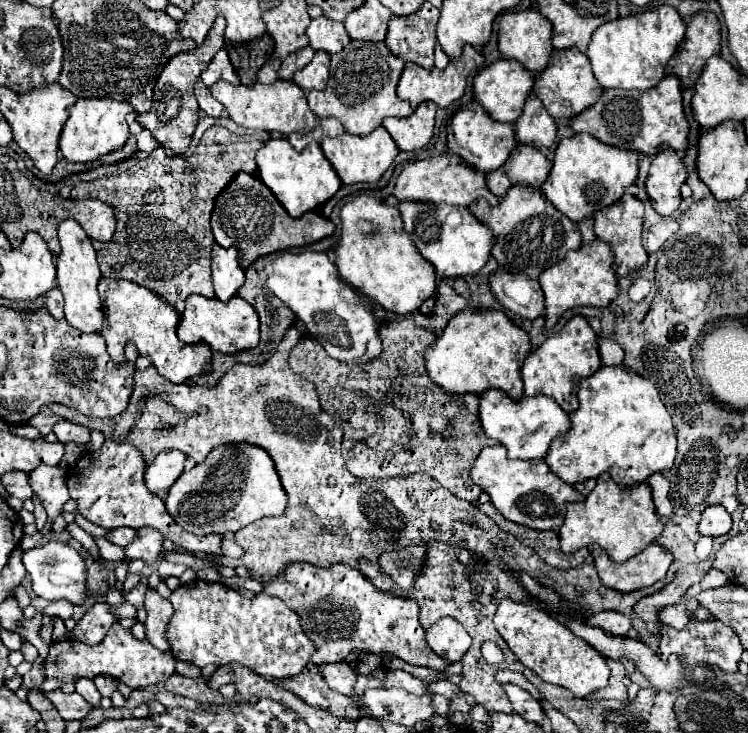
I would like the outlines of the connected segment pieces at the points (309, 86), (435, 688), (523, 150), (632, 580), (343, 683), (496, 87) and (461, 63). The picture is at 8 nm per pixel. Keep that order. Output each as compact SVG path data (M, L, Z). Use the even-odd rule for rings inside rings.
M320 51L314 55L312 63L306 65L306 69L296 71L294 73L294 83L304 89L304 91L312 91L312 89L324 89L324 85L328 83L328 69L330 69L330 55Z
M442 679L442 681L432 683L432 687L428 687L428 689L430 689L428 695L436 695L436 693L438 693L438 695L444 695L444 697L448 697L448 699L452 699L456 691L460 691L460 687L458 687L458 685L452 685L448 679Z
M520 143L500 169L486 175L486 183L494 195L504 197L512 185L520 183L540 189L540 185L548 179L550 169L552 163L540 153L540 149Z
M656 543L648 545L640 555L628 559L626 563L614 563L598 545L594 545L590 553L594 557L594 567L602 585L620 593L650 587L656 581L664 579L674 559L672 553L668 553L664 547Z
M328 663L328 665L320 665L320 673L324 677L324 681L328 683L330 689L344 693L344 695L352 695L354 691L354 683L356 683L356 671L348 665L348 663Z
M498 59L496 63L482 69L474 77L476 101L490 113L490 117L496 117L496 121L504 123L514 123L520 117L526 99L532 95L532 87L534 87L534 75L528 73L528 69L524 69L514 59Z
M466 45L462 57L450 61L450 65L446 69L436 69L434 67L434 69L428 71L424 67L416 65L416 63L406 63L406 67L402 71L402 77L400 77L400 83L398 83L398 97L408 101L412 105L412 109L416 109L424 101L432 101L438 107L446 109L452 101L458 101L460 97L464 97L470 73L480 69L482 65L484 65L484 57L472 45Z

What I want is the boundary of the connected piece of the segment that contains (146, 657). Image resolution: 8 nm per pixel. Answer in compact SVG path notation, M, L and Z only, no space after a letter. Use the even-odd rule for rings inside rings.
M116 621L110 627L104 641L96 647L84 645L74 639L64 639L60 643L54 643L50 647L50 653L46 659L46 679L42 683L42 689L54 691L54 689L60 689L62 683L76 683L82 677L94 679L96 675L108 675L122 683L128 683L128 687L132 687L132 689L142 689L148 685L164 683L174 673L174 663L176 663L176 659L172 657L172 653L158 651L148 639L144 639L144 641L136 639L130 629L122 627Z

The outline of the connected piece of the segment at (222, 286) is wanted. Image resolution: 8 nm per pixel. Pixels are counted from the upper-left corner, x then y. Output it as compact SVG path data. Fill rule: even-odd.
M214 245L212 249L212 279L214 279L214 289L216 297L220 301L232 299L238 289L244 285L244 271L240 267L240 257L236 249L224 249L220 245Z

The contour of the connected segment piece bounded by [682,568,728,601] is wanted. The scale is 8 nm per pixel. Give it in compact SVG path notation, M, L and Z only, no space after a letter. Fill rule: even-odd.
M711 568L702 580L698 583L694 583L682 597L682 601L688 601L688 599L694 599L698 593L706 589L714 589L716 587L721 587L728 582L728 578L724 573L716 568Z

